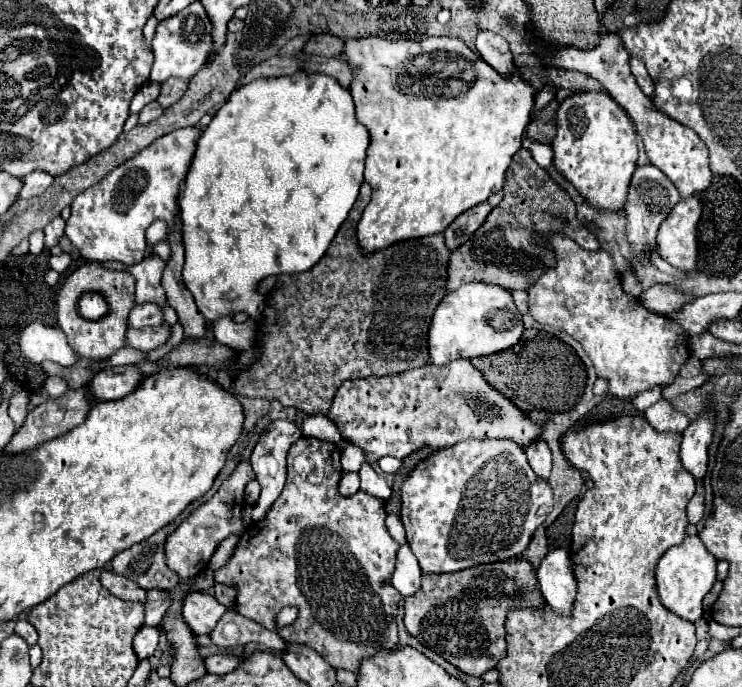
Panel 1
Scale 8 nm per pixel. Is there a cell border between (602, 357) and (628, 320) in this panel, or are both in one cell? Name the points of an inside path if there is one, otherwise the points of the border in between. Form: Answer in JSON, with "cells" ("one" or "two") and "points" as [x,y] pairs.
{"cells":"one","points":[[599,356]]}

